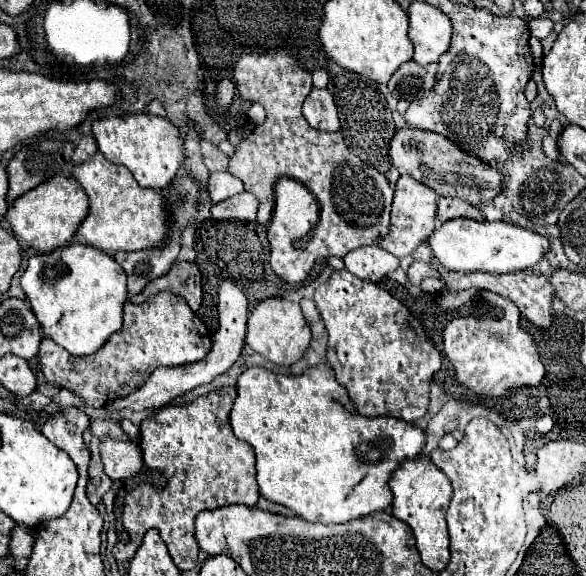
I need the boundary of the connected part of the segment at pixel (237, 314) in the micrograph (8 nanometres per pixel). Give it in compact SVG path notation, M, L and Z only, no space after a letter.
M230 279L222 281L220 287L218 287L218 323L220 325L218 325L218 331L214 333L210 353L202 361L196 361L196 363L190 363L190 365L156 369L150 375L150 379L136 393L130 393L130 395L126 395L122 399L110 401L106 405L108 411L118 411L118 409L134 409L134 411L158 409L158 407L168 405L174 397L184 395L186 391L190 391L190 389L194 389L198 385L212 383L214 377L226 373L234 365L234 361L240 357L242 347L244 347L244 337L246 337L246 321L248 321L248 299L246 299L246 295L242 293L242 289L234 281L230 281Z

